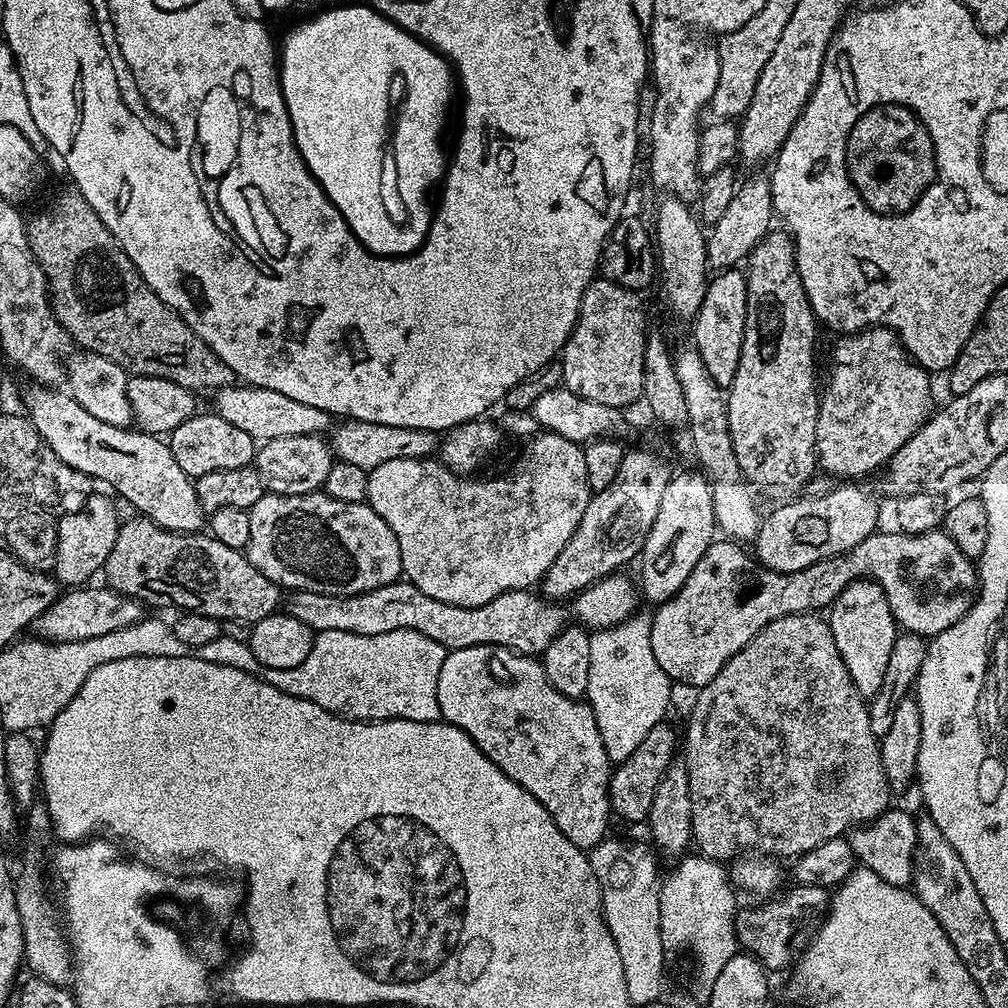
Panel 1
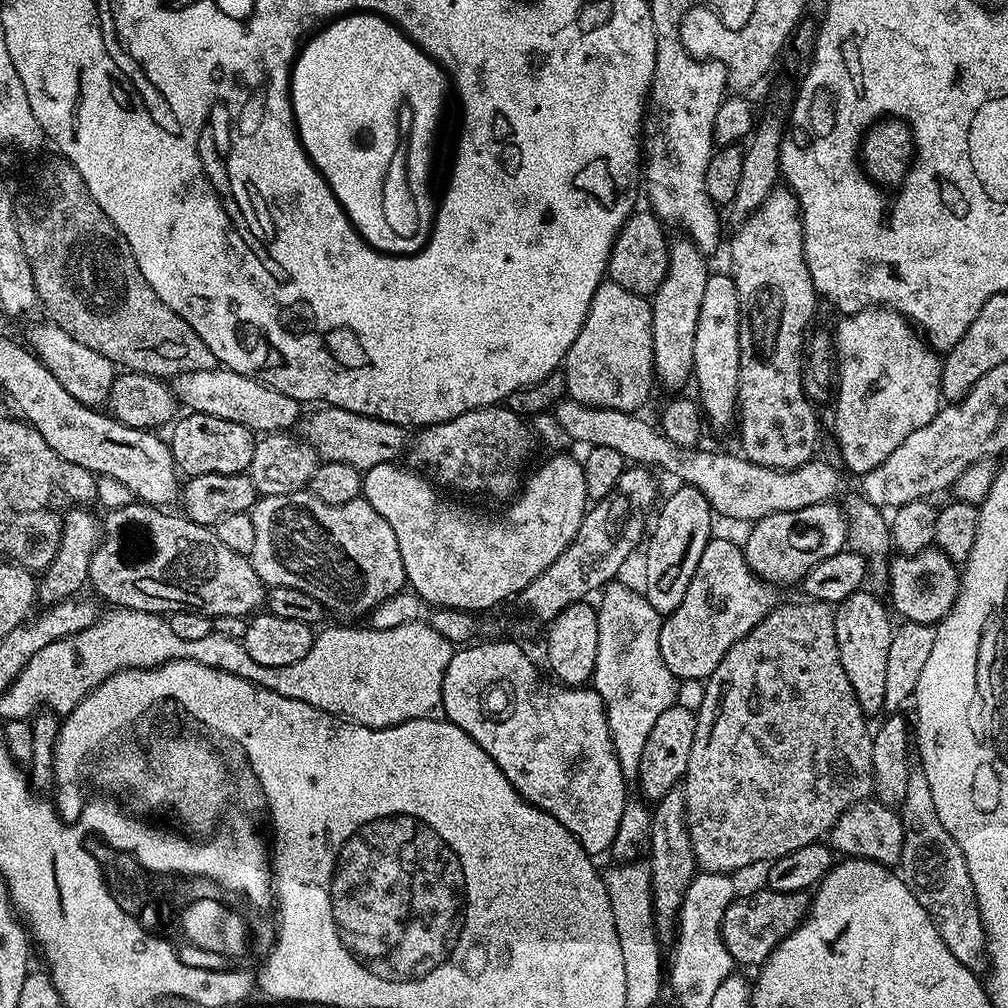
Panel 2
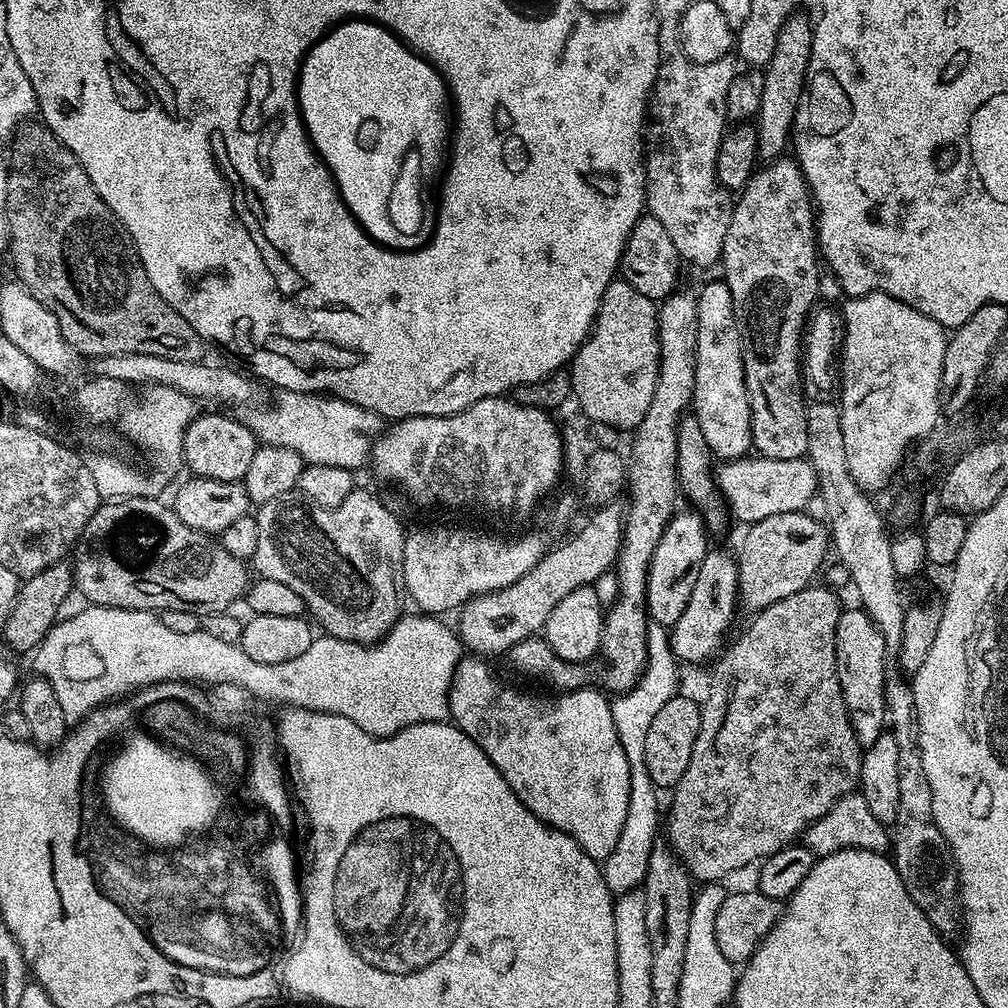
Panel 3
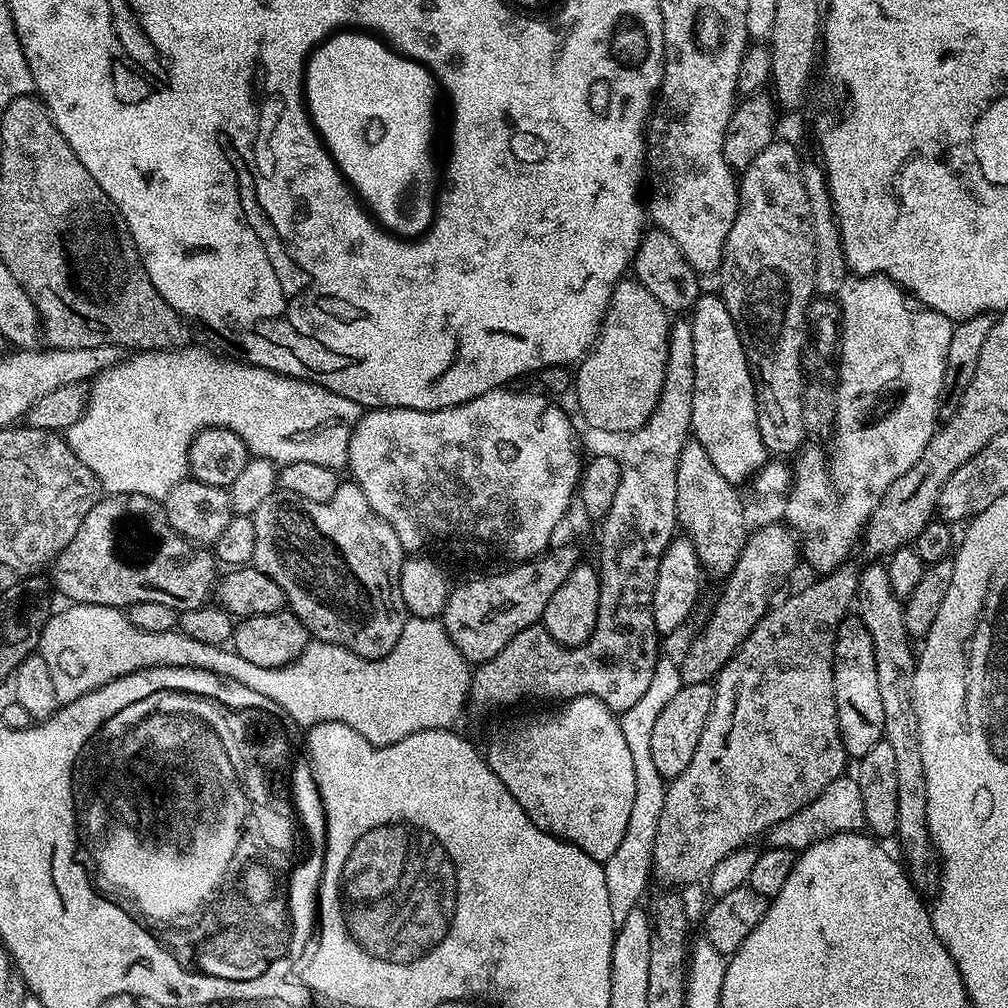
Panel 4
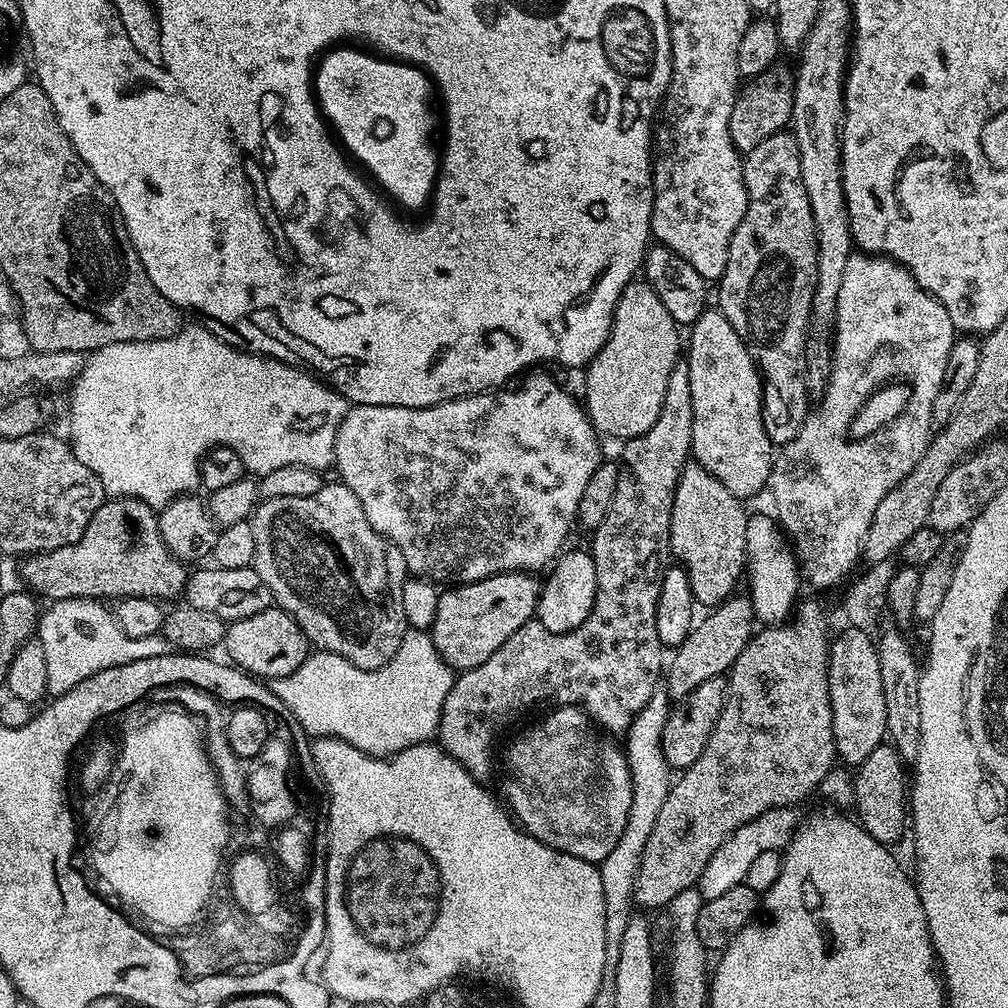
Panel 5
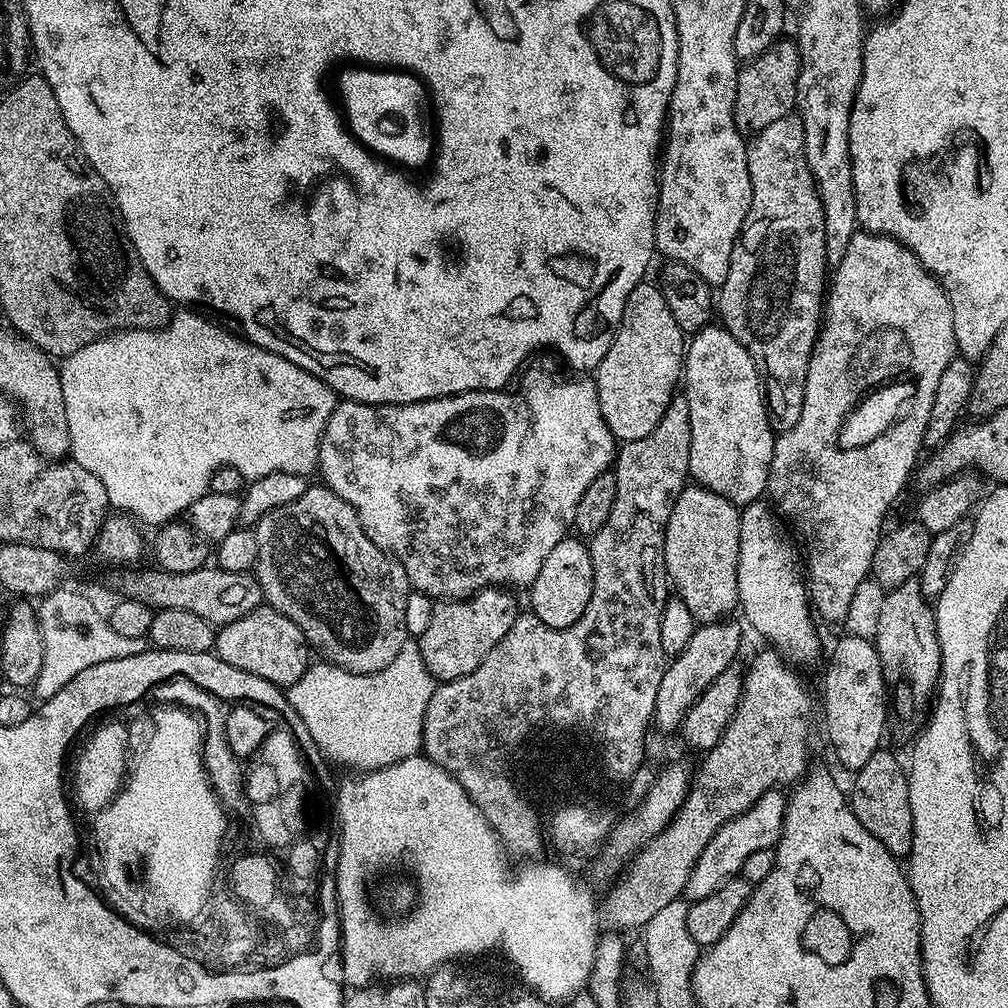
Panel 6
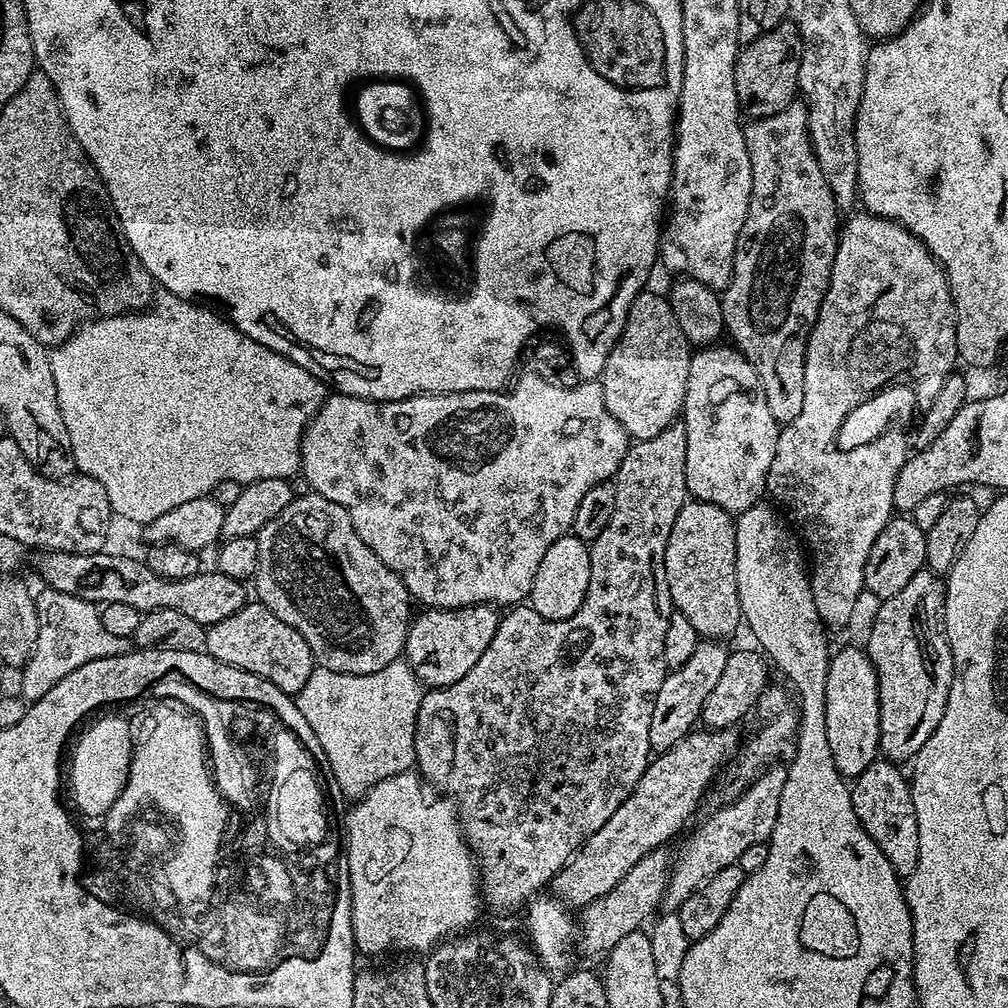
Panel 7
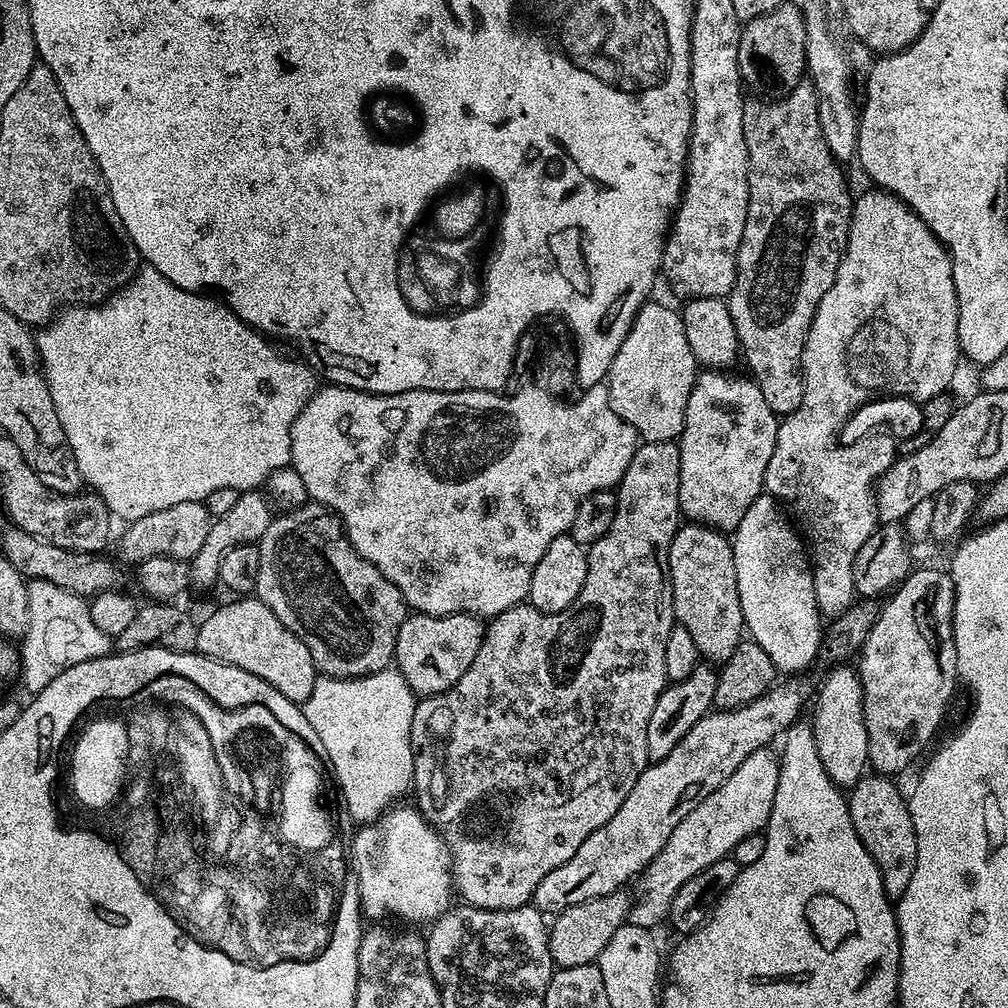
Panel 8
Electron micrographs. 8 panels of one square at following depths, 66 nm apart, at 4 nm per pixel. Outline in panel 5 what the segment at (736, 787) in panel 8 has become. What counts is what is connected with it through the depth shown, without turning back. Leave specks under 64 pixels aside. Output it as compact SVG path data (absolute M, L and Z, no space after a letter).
M796 806L768 808L758 818L746 822L746 826L734 830L734 834L730 834L730 838L726 838L726 842L722 842L718 850L714 850L714 858L710 858L710 862L706 862L706 870L702 870L698 885L702 900L718 898L726 894L726 890L744 883L750 866L760 855L766 854L766 850L783 853L788 843L791 842L792 835L802 823L800 810Z

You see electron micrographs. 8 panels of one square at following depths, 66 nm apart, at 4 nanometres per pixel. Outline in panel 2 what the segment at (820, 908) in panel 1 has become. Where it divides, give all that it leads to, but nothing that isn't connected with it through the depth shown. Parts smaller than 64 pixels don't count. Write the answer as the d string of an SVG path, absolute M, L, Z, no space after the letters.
M752 892L749 896L737 895L726 907L722 917L721 936L726 950L735 963L759 966L768 961L768 955L800 925L808 914L808 892Z

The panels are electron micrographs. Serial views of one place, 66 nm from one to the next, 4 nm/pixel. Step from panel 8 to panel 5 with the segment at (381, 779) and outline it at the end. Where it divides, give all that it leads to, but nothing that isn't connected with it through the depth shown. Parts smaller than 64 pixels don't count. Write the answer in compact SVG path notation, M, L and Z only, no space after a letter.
M410 630L402 638L402 646L386 666L362 670L338 654L309 651L306 662L282 678L271 681L272 692L298 718L309 737L336 736L367 756L393 756L415 744L427 744L437 735L442 706L450 694L454 670L440 657L431 635L424 630Z

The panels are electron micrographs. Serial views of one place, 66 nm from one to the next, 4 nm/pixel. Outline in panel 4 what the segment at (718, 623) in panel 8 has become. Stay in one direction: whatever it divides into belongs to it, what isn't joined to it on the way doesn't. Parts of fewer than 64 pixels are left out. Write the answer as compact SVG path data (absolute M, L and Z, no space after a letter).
M689 438L678 454L678 502L676 503L676 523L679 531L694 546L700 559L700 567L705 573L719 578L727 578L734 562L744 549L744 504L740 501L741 489L732 484L710 462L702 442Z

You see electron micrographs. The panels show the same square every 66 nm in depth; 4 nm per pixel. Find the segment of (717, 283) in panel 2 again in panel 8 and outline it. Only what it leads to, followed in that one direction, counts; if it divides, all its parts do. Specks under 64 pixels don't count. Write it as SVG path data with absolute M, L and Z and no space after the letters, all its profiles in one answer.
M704 370L697 375L690 402L686 402L686 422L678 441L678 502L681 513L689 521L719 528L725 534L735 533L738 522L742 522L742 514L746 514L762 494L764 471L766 466L770 466L770 454L774 454L780 429L780 420L770 406L766 406L766 398L762 398L762 390L758 390L756 381L751 378L743 380L732 374L728 370Z

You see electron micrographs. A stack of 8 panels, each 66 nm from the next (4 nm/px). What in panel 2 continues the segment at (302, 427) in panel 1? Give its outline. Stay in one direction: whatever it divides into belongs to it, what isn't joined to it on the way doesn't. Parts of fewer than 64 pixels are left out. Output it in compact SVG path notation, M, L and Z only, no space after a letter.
M217 366L210 370L179 372L171 377L170 387L177 401L185 404L188 412L214 414L214 418L226 418L226 422L238 422L253 434L284 434L301 419L301 401L290 398L262 382L243 376L230 369Z

